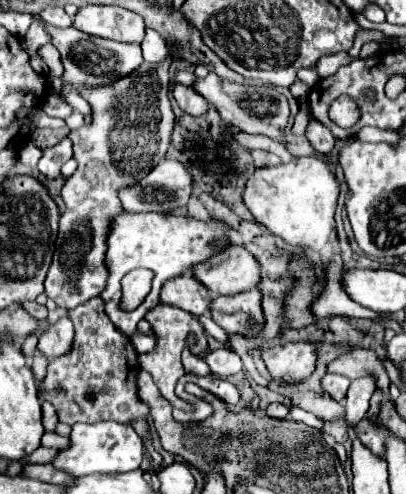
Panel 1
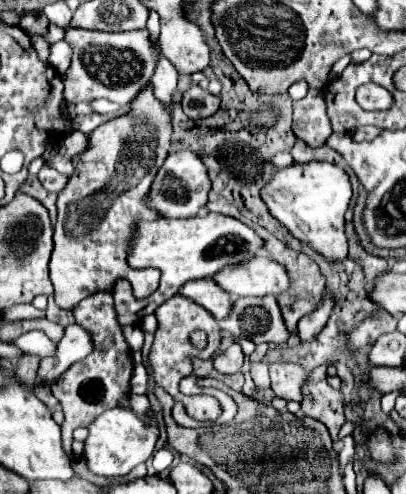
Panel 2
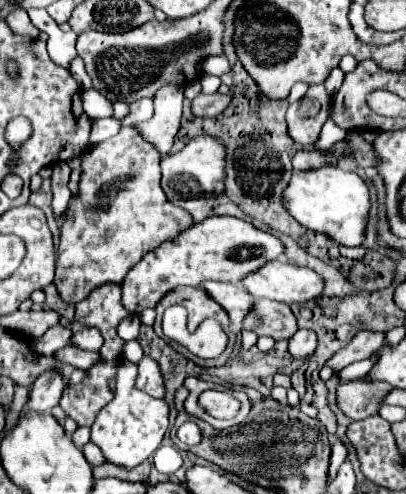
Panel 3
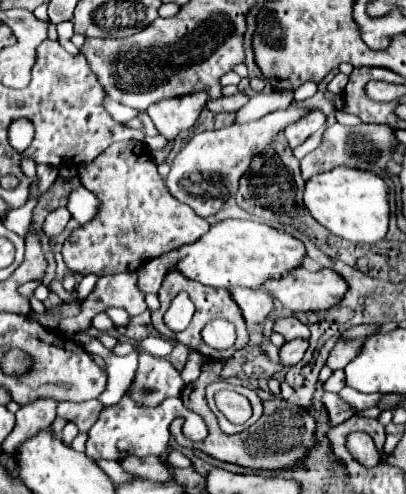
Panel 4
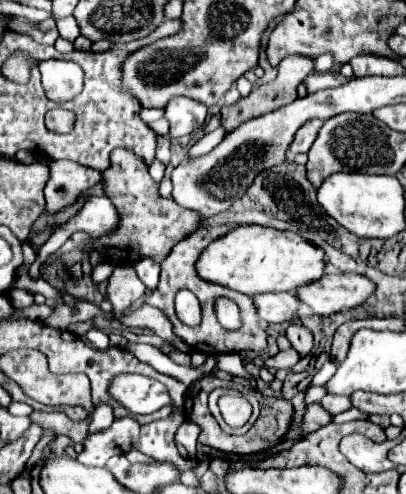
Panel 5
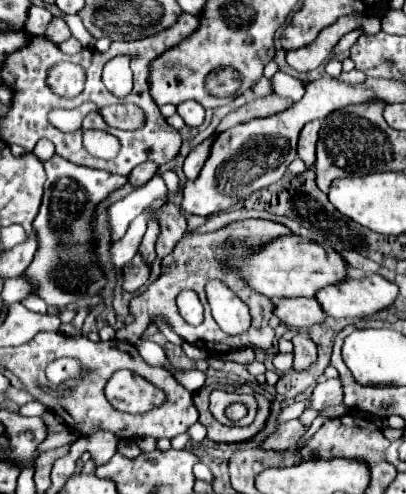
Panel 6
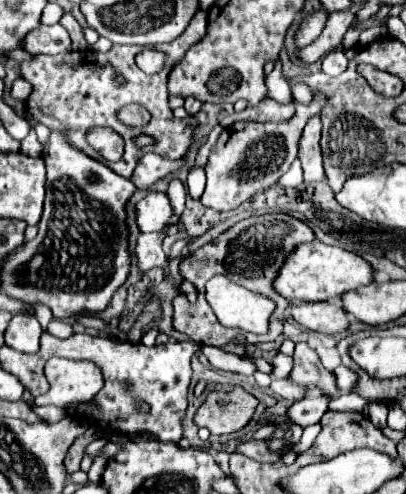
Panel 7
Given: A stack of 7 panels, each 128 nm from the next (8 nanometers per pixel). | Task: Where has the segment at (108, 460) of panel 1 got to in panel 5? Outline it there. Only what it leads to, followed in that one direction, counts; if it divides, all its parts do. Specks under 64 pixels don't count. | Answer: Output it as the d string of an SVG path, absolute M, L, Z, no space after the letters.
M176 408L176 412L172 412L170 418L154 420L150 424L140 424L134 418L130 418L130 416L116 418L108 428L104 428L104 430L94 432L94 434L88 436L88 440L84 442L84 450L78 454L78 460L82 464L88 464L88 466L104 466L112 456L136 448L142 454L154 458L156 462L172 462L182 472L194 470L199 464L198 459L191 460L187 456L180 456L178 450L176 450L176 444L174 444L174 434L176 434L176 430L180 428L182 422L184 422L184 416L182 416L180 408Z

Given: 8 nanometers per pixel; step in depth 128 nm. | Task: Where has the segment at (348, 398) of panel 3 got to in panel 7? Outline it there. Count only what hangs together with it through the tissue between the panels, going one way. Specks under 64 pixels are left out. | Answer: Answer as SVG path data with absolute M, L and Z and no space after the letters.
M266 438L266 440L250 440L246 444L240 444L238 452L252 458L252 460L258 460L258 462L278 462L292 448L292 442L286 438L284 446L278 452L272 452L268 446L270 446L270 438Z

